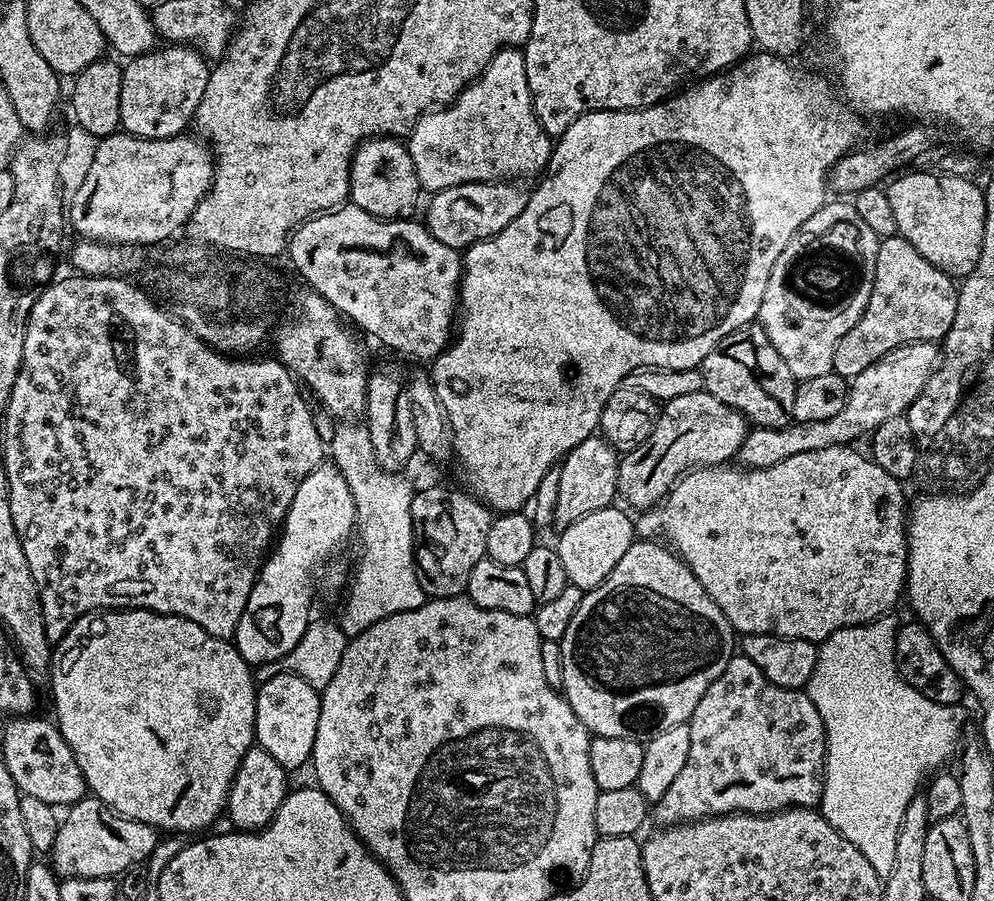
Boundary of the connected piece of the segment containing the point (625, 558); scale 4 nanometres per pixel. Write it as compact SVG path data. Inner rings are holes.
M637 538L632 541L630 550L626 550L626 554L622 554L618 566L614 566L614 570L610 570L606 579L597 588L585 591L578 610L574 610L574 618L570 618L570 626L566 626L566 634L558 641L561 684L559 687L562 689L562 695L567 700L570 710L574 710L574 714L578 714L578 718L588 727L588 731L593 737L628 738L647 742L653 740L658 734L662 734L662 730L670 730L670 726L687 724L688 719L694 714L694 706L698 706L702 694L706 694L706 690L710 690L710 682L714 682L718 678L718 674L722 674L726 670L726 662L732 660L734 655L732 636L734 637L734 629L726 618L726 614L722 614L720 607L709 598L704 587L698 582L698 578L694 578L688 565L663 543L652 538Z

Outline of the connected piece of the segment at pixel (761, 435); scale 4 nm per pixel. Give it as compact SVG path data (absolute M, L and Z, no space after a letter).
M919 340L913 344L903 344L890 354L878 358L862 374L851 377L848 397L842 410L834 418L822 418L822 422L793 422L781 428L753 427L742 442L738 460L745 468L765 468L774 462L786 462L794 454L806 450L826 450L826 446L851 445L859 436L867 437L878 426L892 422L895 416L903 417L908 408L922 394L933 368L938 363L938 348L935 343Z

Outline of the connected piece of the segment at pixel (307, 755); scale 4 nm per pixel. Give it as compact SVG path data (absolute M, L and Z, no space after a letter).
M282 672L257 687L255 743L286 770L305 767L312 758L319 713L320 692L302 677Z

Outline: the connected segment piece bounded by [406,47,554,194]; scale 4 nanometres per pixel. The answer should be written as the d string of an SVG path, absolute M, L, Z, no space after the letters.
M519 47L501 48L498 54L494 54L492 61L481 70L479 76L462 89L451 104L425 112L408 133L406 143L421 189L428 194L479 180L516 182L521 179L519 176L539 177L548 167L554 140L546 134L536 117L530 82L526 82L523 51Z

